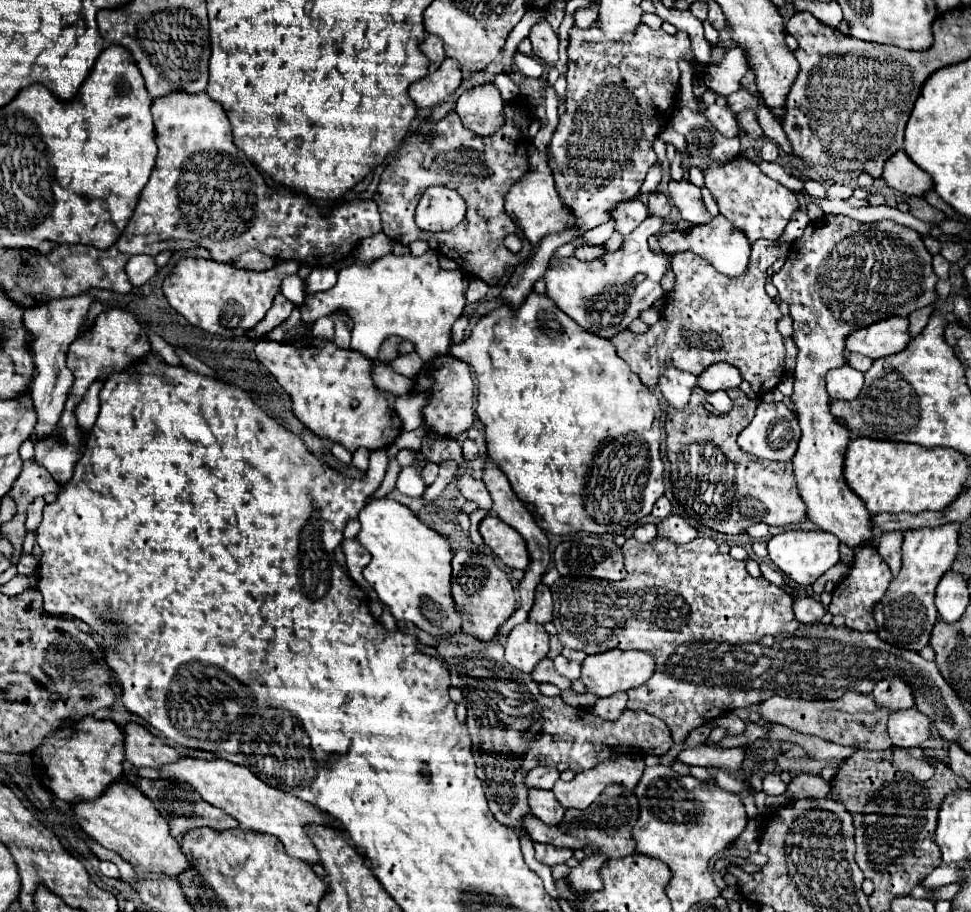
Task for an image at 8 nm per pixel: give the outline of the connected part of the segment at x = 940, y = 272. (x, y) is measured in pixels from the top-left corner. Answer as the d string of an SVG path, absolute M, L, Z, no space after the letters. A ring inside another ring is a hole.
M941 254L933 256L932 266L940 279L947 280L949 278L950 263Z

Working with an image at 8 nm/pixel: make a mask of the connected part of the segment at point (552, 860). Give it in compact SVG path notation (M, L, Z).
M535 843L535 859L543 865L555 867L559 863L565 863L569 857L573 857L571 849L553 847L553 845L545 845L545 843Z

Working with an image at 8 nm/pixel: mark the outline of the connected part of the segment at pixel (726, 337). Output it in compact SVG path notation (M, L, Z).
M767 239L751 243L751 257L741 277L725 277L717 273L711 263L691 249L675 253L671 269L675 273L675 287L667 293L667 307L659 321L647 333L635 335L629 329L611 339L617 355L627 361L633 373L639 375L647 387L657 385L661 369L673 365L681 371L699 375L711 363L725 361L739 369L741 377L749 381L759 395L777 387L785 375L785 345L777 331L777 321L783 317L777 303L765 293L767 269L789 251L787 243L775 245Z

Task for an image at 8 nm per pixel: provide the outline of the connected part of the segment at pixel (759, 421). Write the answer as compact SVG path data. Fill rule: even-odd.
M761 401L757 405L753 421L739 433L737 443L743 451L747 451L755 457L771 459L771 461L789 461L797 451L799 437L801 437L801 431L799 431L799 425L797 425L797 415L787 405Z

